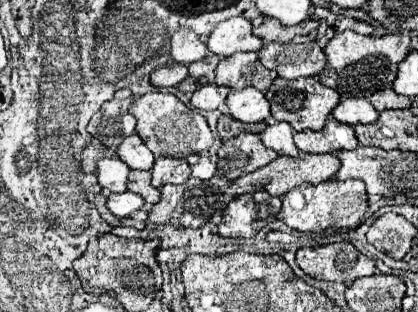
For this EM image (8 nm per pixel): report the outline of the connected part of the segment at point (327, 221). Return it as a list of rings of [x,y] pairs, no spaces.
[[[324,181],[318,185],[300,185],[290,189],[282,199],[282,221],[296,231],[322,231],[328,227],[344,227],[354,229],[362,225],[368,211],[368,193],[362,181]]]

